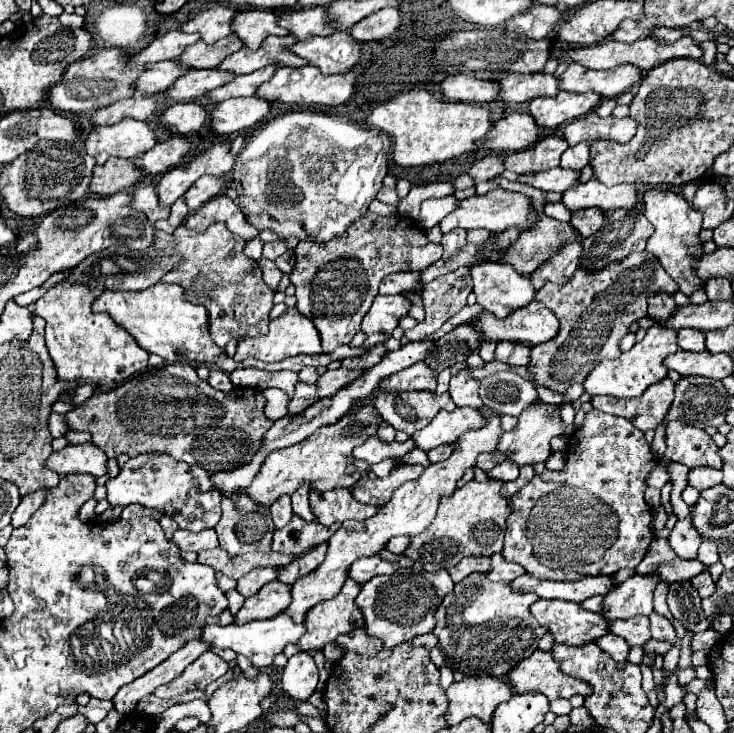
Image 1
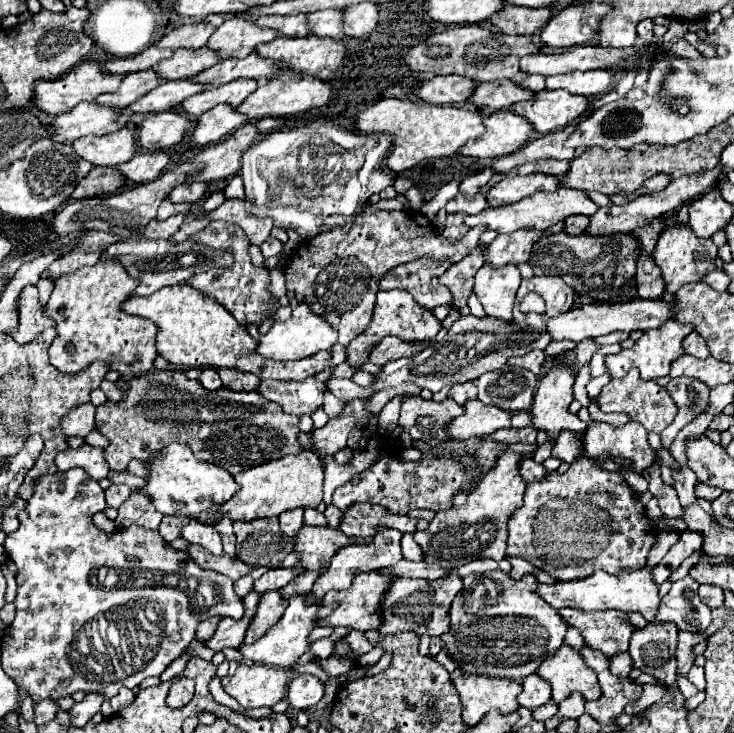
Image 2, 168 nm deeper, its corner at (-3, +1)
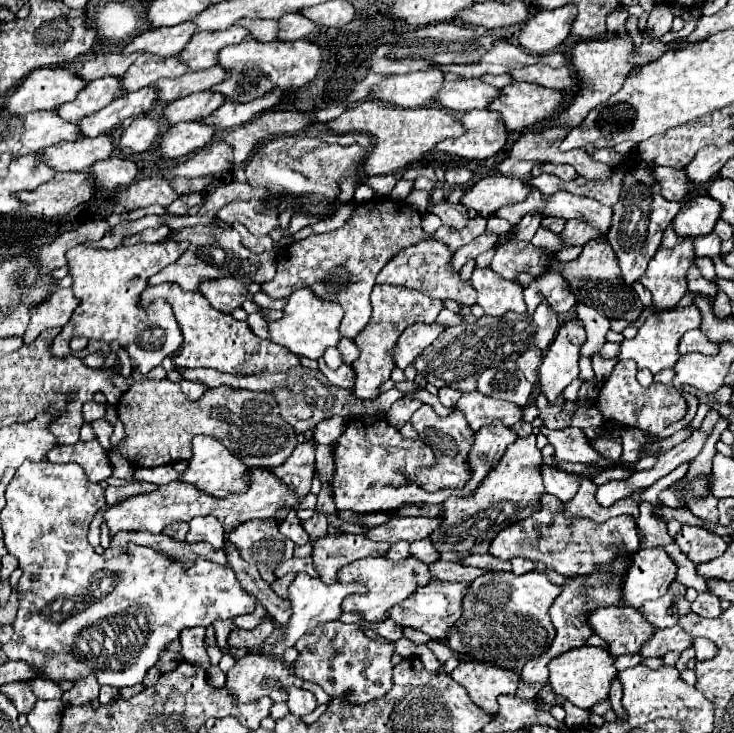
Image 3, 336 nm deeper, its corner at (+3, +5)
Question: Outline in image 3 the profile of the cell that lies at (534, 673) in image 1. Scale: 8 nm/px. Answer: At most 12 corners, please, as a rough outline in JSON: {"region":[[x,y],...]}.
{"region":[[604,648],[550,662],[550,686],[590,710],[608,700],[618,670]]}

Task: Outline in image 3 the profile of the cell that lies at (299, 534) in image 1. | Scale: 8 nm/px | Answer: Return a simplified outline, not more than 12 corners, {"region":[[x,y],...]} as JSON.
{"region":[[342,534],[314,540],[322,582],[336,584],[346,564],[386,556],[390,544]]}

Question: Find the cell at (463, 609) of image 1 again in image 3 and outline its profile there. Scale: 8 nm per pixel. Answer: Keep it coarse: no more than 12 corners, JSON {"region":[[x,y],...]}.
{"region":[[486,572],[448,636],[460,660],[522,672],[554,640],[562,586]]}

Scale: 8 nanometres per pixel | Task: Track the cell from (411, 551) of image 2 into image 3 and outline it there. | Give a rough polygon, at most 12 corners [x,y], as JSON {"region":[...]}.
{"region":[[430,540],[410,544],[412,556],[426,564],[440,560]]}

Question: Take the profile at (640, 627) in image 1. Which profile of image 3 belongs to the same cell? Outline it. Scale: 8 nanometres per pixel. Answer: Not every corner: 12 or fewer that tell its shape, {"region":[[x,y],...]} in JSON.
{"region":[[678,624],[656,630],[640,656],[662,658],[694,644]]}

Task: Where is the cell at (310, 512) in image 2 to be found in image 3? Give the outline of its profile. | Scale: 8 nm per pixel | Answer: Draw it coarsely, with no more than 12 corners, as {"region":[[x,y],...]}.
{"region":[[314,514],[302,526],[310,538],[326,536],[328,520]]}

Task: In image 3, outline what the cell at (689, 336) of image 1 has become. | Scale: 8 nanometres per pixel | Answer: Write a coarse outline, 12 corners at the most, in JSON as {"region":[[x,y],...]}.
{"region":[[700,330],[682,336],[680,354],[718,354],[718,344]]}

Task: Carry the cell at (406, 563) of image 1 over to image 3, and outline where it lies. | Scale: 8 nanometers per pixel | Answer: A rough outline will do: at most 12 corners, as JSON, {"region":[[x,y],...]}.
{"region":[[438,560],[430,572],[438,580],[474,582],[484,568]]}

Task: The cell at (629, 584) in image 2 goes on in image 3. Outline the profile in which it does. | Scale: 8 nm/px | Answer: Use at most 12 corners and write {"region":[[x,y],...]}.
{"region":[[664,548],[638,550],[624,604],[660,598],[676,578]]}

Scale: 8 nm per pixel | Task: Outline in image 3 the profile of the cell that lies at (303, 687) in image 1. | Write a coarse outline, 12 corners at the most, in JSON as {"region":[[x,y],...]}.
{"region":[[302,688],[288,690],[288,708],[294,716],[314,712],[316,698]]}

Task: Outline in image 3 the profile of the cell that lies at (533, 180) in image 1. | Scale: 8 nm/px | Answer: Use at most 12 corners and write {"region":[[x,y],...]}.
{"region":[[518,178],[478,180],[460,204],[490,218],[502,206],[522,202],[530,186]]}

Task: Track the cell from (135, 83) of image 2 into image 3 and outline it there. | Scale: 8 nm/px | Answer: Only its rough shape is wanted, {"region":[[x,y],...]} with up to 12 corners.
{"region":[[118,78],[88,82],[58,116],[78,122],[118,98]]}

